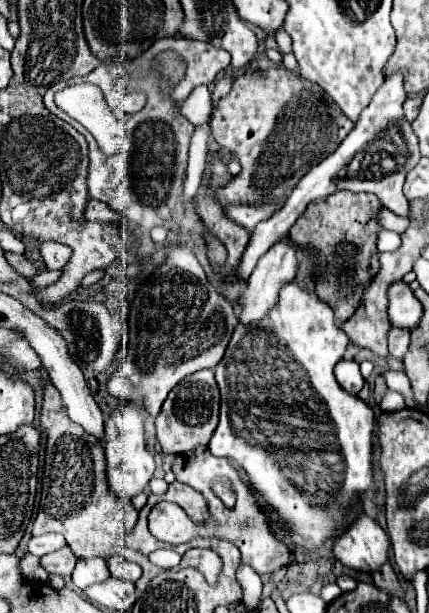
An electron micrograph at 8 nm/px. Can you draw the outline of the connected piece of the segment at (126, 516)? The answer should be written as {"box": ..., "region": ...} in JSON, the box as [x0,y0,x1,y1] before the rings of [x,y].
{"box":[33,384,159,592],"region":[[[53,384],[43,388],[43,408],[41,408],[41,428],[47,436],[45,448],[45,468],[43,468],[43,488],[39,514],[33,522],[33,536],[59,532],[65,536],[69,548],[77,558],[101,556],[109,560],[111,556],[123,556],[137,562],[143,568],[143,580],[139,580],[139,592],[143,592],[151,578],[159,574],[159,566],[151,564],[147,556],[131,550],[123,542],[123,534],[131,530],[137,522],[137,510],[131,502],[119,500],[111,486],[107,484],[107,464],[103,444],[89,436],[79,424],[71,422],[63,410],[61,396]]]}

